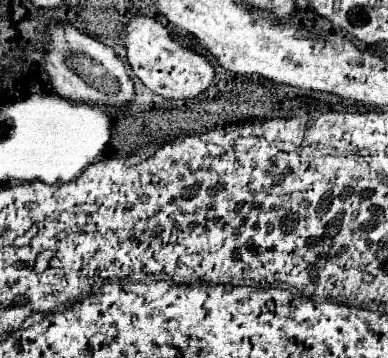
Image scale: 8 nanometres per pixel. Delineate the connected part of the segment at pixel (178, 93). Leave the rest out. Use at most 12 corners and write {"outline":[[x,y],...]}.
{"outline":[[153,18],[127,24],[127,62],[167,100],[215,82],[209,56]]}

